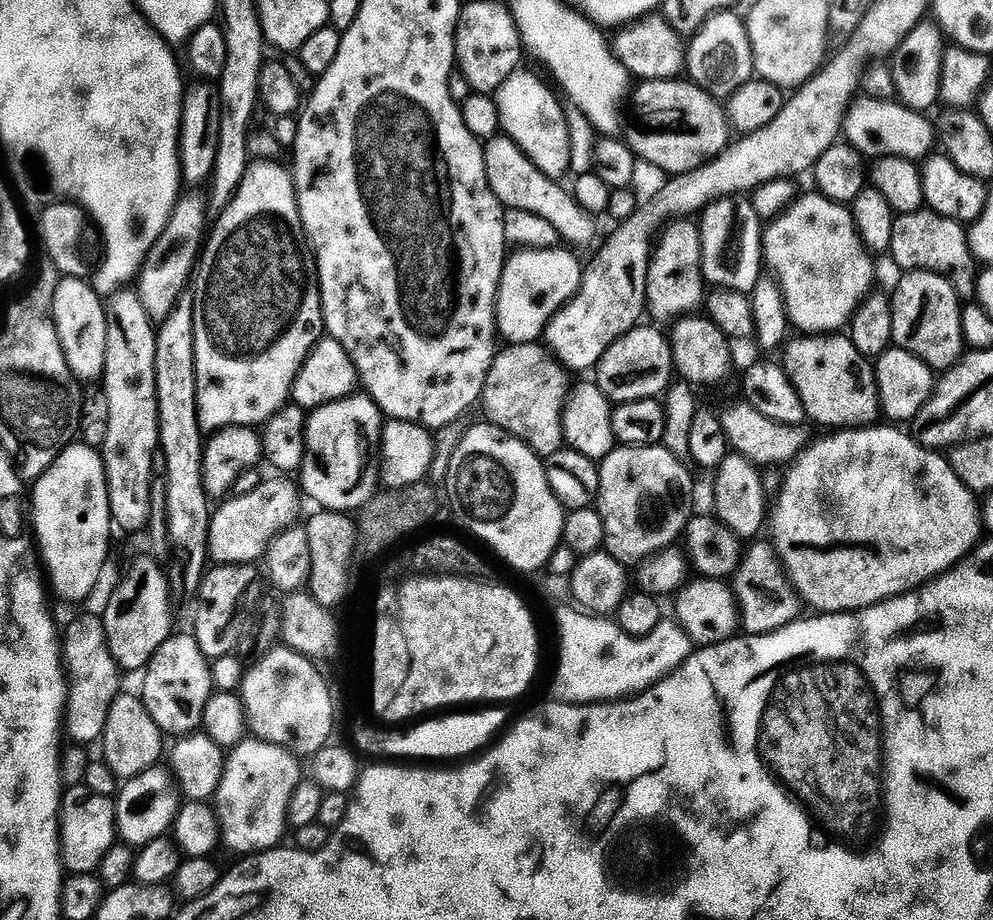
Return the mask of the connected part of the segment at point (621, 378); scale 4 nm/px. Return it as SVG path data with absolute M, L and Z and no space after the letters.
M644 327L632 328L613 342L594 368L594 383L613 405L663 397L673 383L674 365L669 337L665 333L663 336L656 328Z

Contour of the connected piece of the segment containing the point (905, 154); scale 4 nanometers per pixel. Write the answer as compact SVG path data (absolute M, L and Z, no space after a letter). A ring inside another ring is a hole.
M857 99L844 120L843 139L865 158L897 156L920 162L931 157L934 152L932 147L938 144L937 125L933 121L931 124L925 113L915 112L913 108L905 108L895 99L892 100Z

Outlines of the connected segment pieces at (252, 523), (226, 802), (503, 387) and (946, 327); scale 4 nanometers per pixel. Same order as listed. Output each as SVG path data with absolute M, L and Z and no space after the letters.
M291 479L268 480L257 488L249 490L245 496L233 495L225 499L220 509L211 513L209 522L208 554L216 564L255 565L267 553L271 542L285 529L297 523L302 492Z
M255 738L241 740L227 753L224 773L214 797L214 811L220 821L225 849L255 854L267 852L283 841L280 839L284 836L284 828L289 827L290 798L302 779L299 762L297 753Z
M543 343L513 344L499 349L486 374L486 386L482 397L482 409L487 423L496 424L503 432L508 432L516 439L535 450L537 456L547 458L565 447L564 406L568 403L570 383L569 373L556 356Z
M905 272L899 278L901 280L897 282L896 289L890 292L893 345L914 354L922 362L926 362L929 368L943 374L953 368L966 352L962 334L962 318L960 317L962 301L956 295L952 283L933 272Z

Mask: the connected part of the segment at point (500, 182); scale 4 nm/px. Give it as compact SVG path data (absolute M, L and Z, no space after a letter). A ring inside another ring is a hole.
M503 134L491 137L485 143L484 161L490 188L507 211L528 212L550 222L557 235L569 245L584 246L595 238L595 217L579 206L567 187L565 189L557 179L538 170L510 137Z

